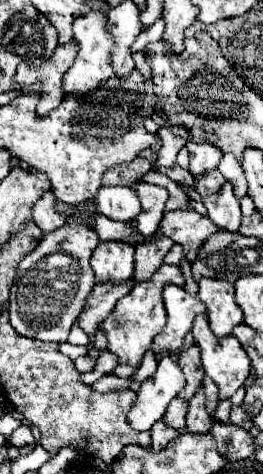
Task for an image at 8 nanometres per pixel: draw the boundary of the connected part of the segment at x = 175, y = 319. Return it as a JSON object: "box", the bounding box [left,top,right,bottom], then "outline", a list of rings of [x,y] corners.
{"box":[150,285,206,355],"outline":[[[176,285],[164,287],[164,305],[168,311],[168,323],[164,331],[152,341],[150,349],[154,355],[160,355],[162,351],[176,353],[182,347],[186,333],[192,329],[194,317],[206,313],[206,305],[198,297],[188,295],[182,287]]]}

